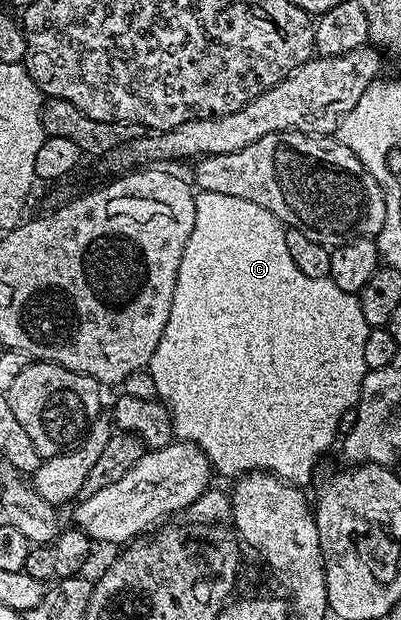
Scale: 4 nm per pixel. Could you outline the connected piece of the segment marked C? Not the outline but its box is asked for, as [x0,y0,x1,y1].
[146,191,370,485]

